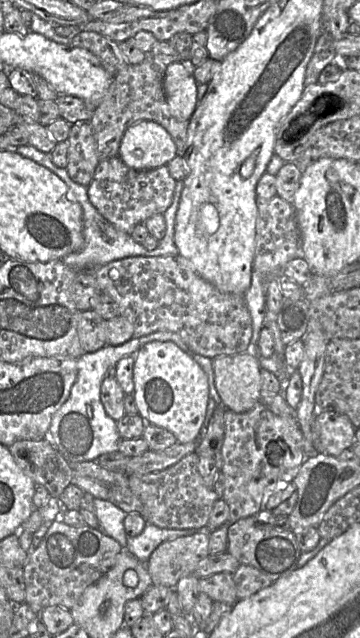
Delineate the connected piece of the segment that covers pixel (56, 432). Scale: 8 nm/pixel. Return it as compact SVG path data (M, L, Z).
M156 331L146 336L132 338L118 346L105 345L97 351L84 353L77 359L77 377L70 395L54 414L43 439L48 440L68 462L92 461L99 455L116 451L120 436L117 421L107 415L100 400L100 387L108 371L126 356L135 357L136 352L146 343L153 341L173 342L204 370L208 377L209 396L218 407L226 408L215 387L212 359L190 350L181 338L173 332Z

